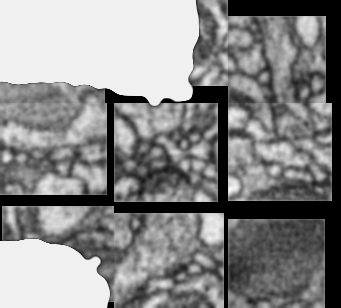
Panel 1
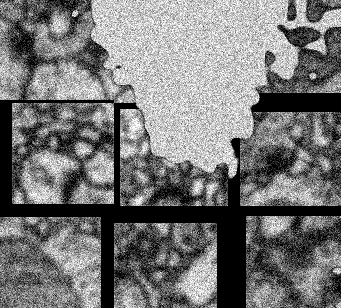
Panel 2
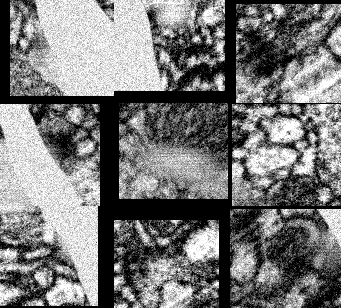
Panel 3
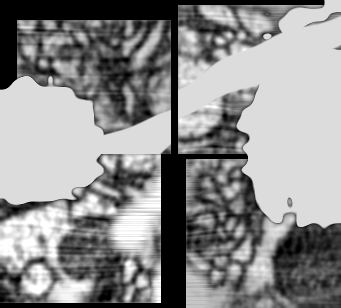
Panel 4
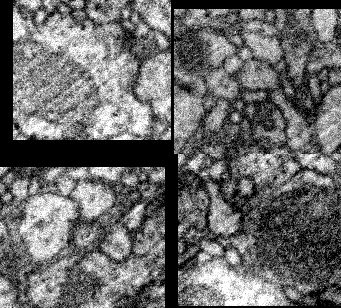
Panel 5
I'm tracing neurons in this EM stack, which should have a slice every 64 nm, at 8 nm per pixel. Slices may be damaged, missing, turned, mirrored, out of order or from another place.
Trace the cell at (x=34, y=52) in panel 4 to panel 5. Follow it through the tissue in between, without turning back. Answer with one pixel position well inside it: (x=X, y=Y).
(x=30, y=4)

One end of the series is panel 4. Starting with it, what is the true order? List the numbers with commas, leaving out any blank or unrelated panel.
4, 3, 2, 5, 1

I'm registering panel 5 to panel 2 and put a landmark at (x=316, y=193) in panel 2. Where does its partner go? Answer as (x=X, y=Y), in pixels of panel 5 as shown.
(x=226, y=277)

